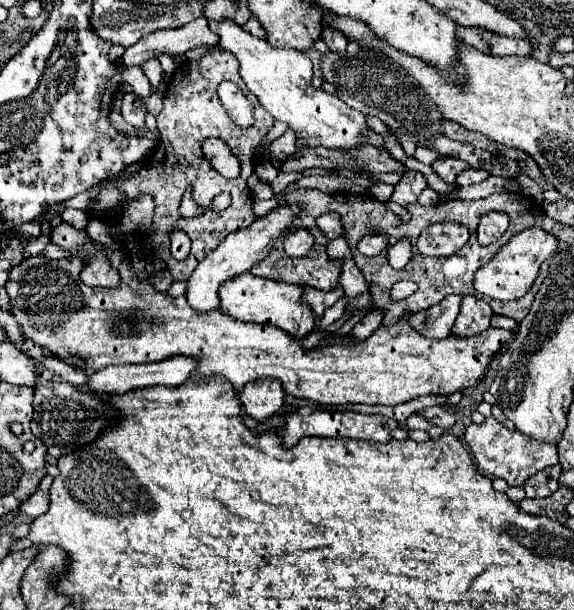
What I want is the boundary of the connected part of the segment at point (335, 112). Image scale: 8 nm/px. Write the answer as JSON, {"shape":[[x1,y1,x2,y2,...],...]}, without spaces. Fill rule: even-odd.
{"shape":[[223,18,219,22,211,20,209,22,211,30,219,36,219,48,227,50,231,54,235,54,237,62,239,62,239,74,243,78,243,82,247,84,247,88,257,96,257,100,261,102,261,106,275,118,285,122,297,136,297,148,315,148,315,146,325,146,325,148,355,148,365,144,363,138,363,130,367,128,365,116,353,108,349,108,343,100,339,100,335,94,327,94,325,90,315,90,311,86,311,60,307,58,305,52,293,50,289,46,283,48,273,48,267,40,255,38,251,34,247,34,237,22]]}

